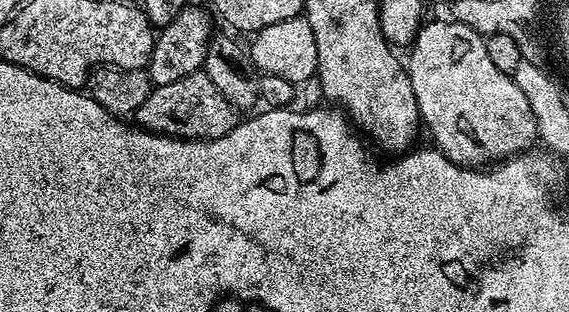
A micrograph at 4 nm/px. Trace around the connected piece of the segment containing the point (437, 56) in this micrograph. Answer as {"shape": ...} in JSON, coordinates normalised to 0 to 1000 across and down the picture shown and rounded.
{"shape":[[[798,64],[786,71],[745,67],[736,112],[719,151],[722,176],[712,186],[715,240],[733,308],[733,346],[742,401],[757,426],[763,465],[805,532],[856,538],[905,497],[931,484],[942,465],[944,426],[937,346],[923,298],[905,266],[903,247],[872,218],[852,167],[851,112],[831,103],[817,77]]]}

